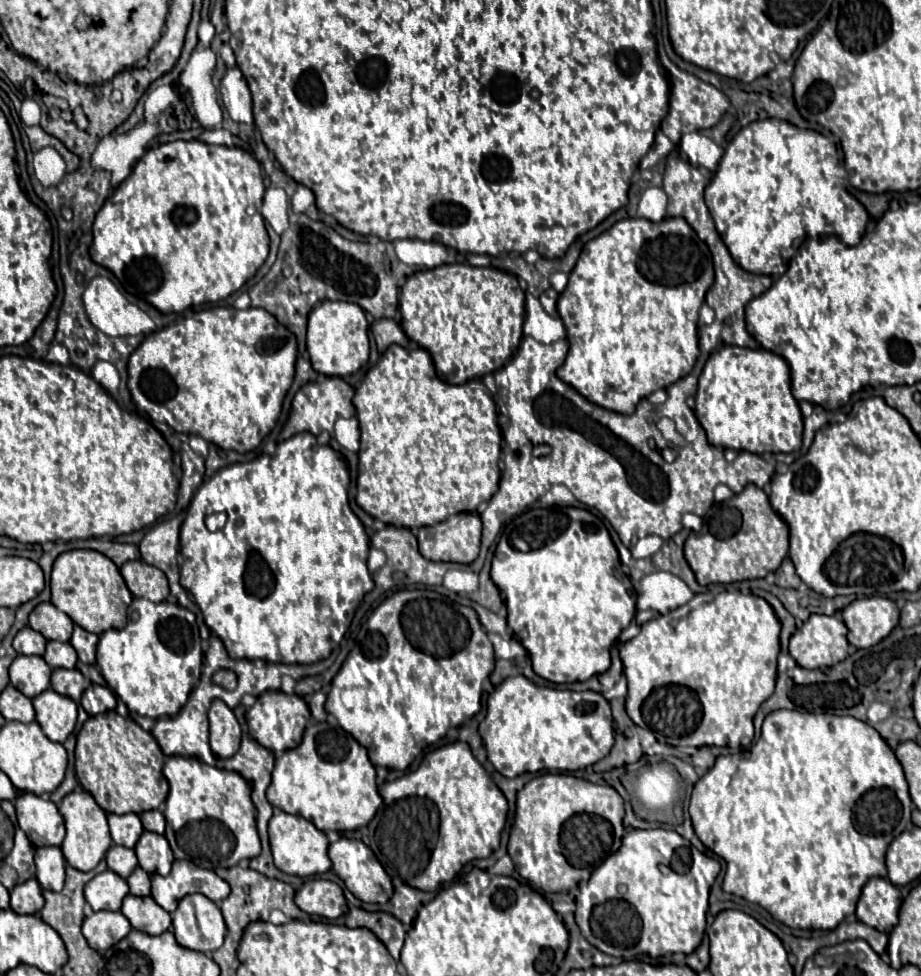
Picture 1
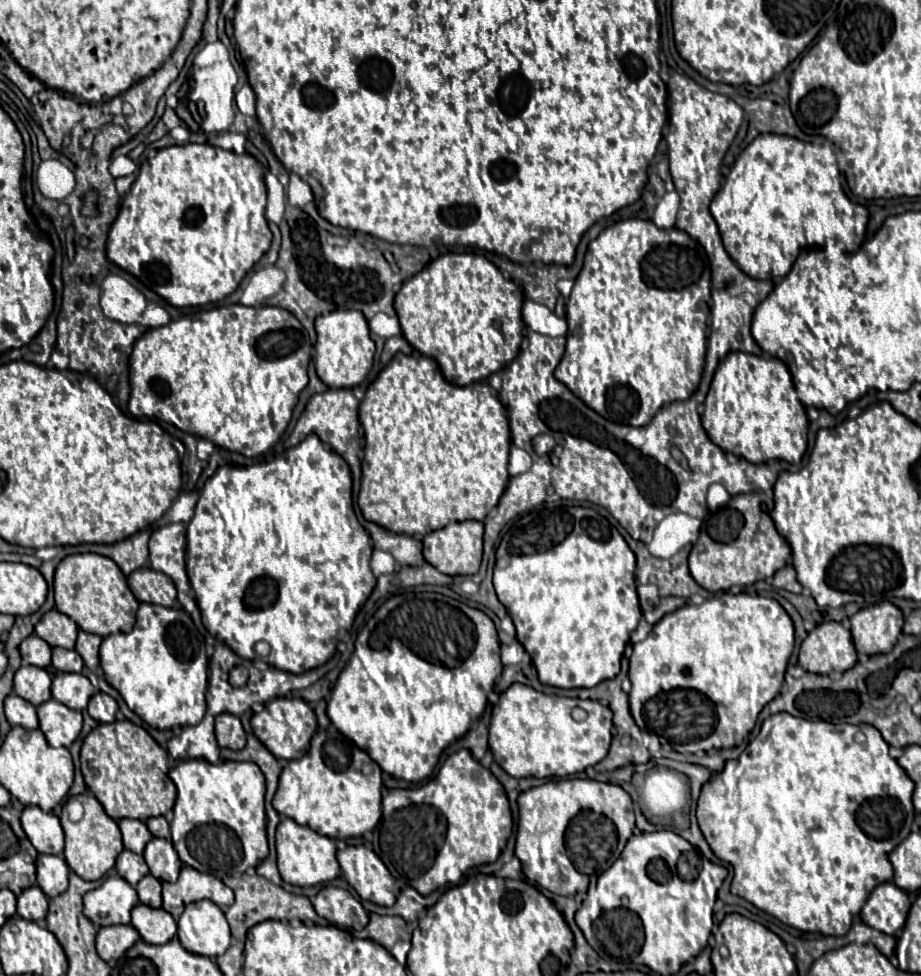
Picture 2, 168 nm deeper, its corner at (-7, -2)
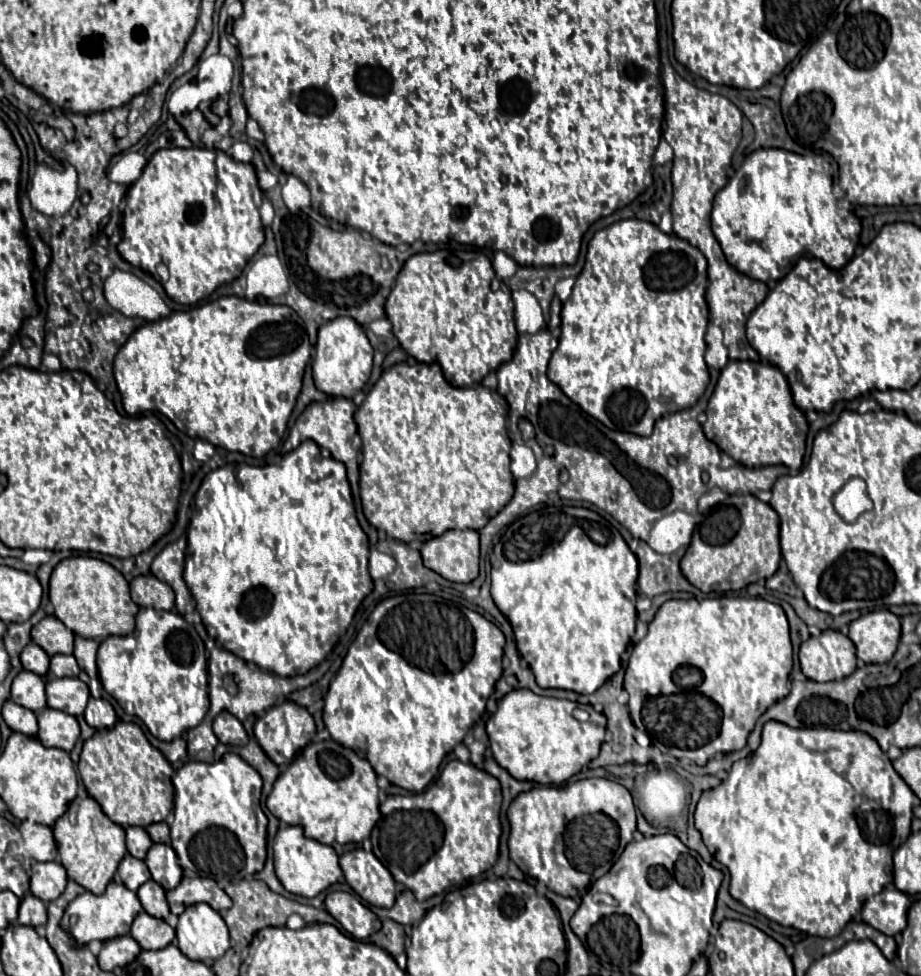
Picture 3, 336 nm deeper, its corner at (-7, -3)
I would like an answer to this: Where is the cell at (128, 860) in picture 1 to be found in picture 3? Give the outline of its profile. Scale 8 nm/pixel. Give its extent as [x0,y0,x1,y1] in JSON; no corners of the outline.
[117,854,151,892]

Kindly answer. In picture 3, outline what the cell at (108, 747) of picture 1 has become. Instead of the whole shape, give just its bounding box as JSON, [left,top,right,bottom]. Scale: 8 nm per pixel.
[77,722,173,828]

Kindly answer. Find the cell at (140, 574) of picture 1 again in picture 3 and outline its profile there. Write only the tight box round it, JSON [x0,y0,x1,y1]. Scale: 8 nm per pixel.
[131,574,175,610]

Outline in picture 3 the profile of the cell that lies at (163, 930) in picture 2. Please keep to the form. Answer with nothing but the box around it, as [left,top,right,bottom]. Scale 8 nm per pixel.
[131,912,175,950]

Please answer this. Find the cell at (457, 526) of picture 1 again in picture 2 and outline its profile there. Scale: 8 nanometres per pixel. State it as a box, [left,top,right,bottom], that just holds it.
[423,521,483,575]

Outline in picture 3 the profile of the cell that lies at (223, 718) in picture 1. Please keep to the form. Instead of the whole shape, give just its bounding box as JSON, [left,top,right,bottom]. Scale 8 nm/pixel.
[213,710,249,746]

